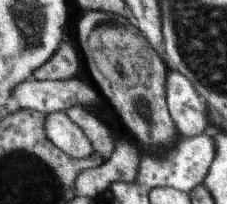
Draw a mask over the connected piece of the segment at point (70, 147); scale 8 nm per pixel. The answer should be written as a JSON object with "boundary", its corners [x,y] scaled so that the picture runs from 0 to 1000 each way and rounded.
{"boundary":[[[291,549],[207,559],[207,667],[216,686],[335,779],[379,779],[410,765],[423,725],[392,667]]]}

